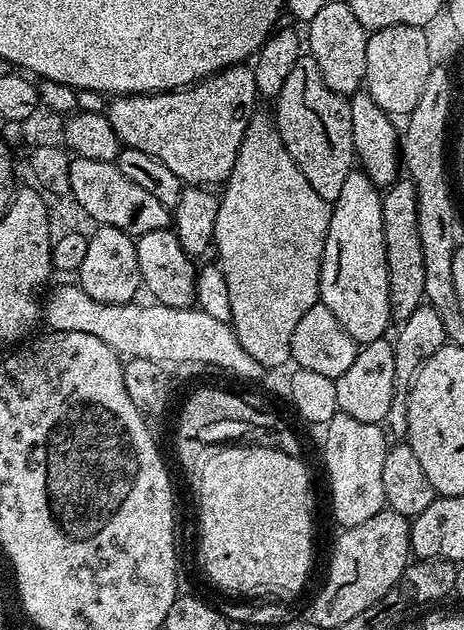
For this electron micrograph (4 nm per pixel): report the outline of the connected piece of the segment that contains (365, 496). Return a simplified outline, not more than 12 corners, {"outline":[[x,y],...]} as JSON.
{"outline":[[339,411],[324,432],[332,516],[385,511],[380,424]]}

